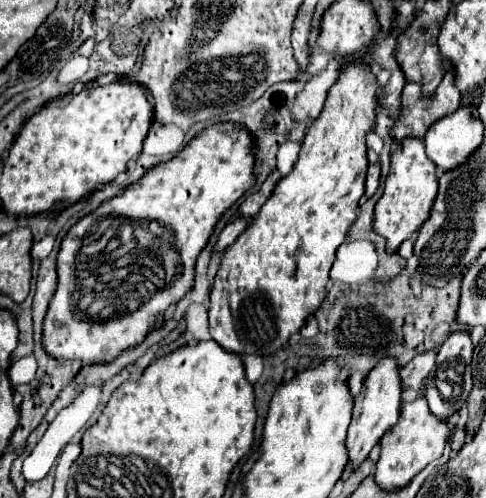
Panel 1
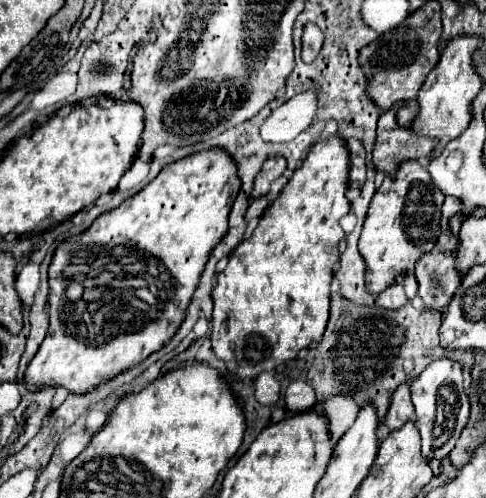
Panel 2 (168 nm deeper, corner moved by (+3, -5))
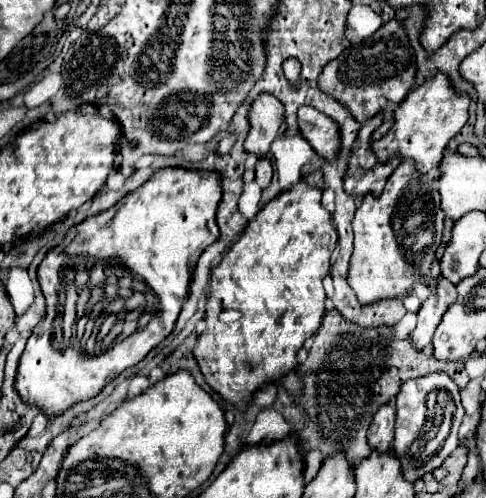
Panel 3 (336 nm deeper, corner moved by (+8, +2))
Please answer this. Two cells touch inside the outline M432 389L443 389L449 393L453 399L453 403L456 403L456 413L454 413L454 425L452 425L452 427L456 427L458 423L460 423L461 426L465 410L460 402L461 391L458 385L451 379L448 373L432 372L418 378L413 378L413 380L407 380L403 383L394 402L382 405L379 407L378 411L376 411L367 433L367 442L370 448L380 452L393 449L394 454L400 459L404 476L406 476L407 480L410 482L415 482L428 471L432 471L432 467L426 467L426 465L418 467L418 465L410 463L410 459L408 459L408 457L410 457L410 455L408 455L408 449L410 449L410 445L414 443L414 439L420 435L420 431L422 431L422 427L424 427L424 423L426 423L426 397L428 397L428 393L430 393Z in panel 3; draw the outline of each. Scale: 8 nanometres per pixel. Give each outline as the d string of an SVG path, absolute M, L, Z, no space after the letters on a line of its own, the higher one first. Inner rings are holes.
M432 372L418 378L413 378L413 380L407 380L405 383L403 383L400 392L398 392L398 395L396 395L394 400L394 406L395 410L397 410L397 413L395 437L393 439L392 449L394 454L400 459L404 476L406 476L407 480L410 482L415 482L420 477L424 476L424 474L428 471L432 471L432 467L426 467L426 465L418 467L418 465L410 463L410 459L408 459L408 457L410 457L410 455L408 455L408 449L410 449L410 445L414 443L414 439L420 435L420 431L422 431L422 427L424 427L424 423L426 423L426 397L428 397L428 393L430 393L432 389L446 390L453 399L453 403L456 403L456 413L454 413L454 425L452 425L452 427L456 427L458 423L460 423L461 426L465 415L465 410L463 409L463 405L461 405L460 402L461 391L458 385L456 385L455 381L448 375L448 373Z
M394 402L382 405L376 411L367 433L367 442L370 448L380 452L386 452L393 448L396 413Z

